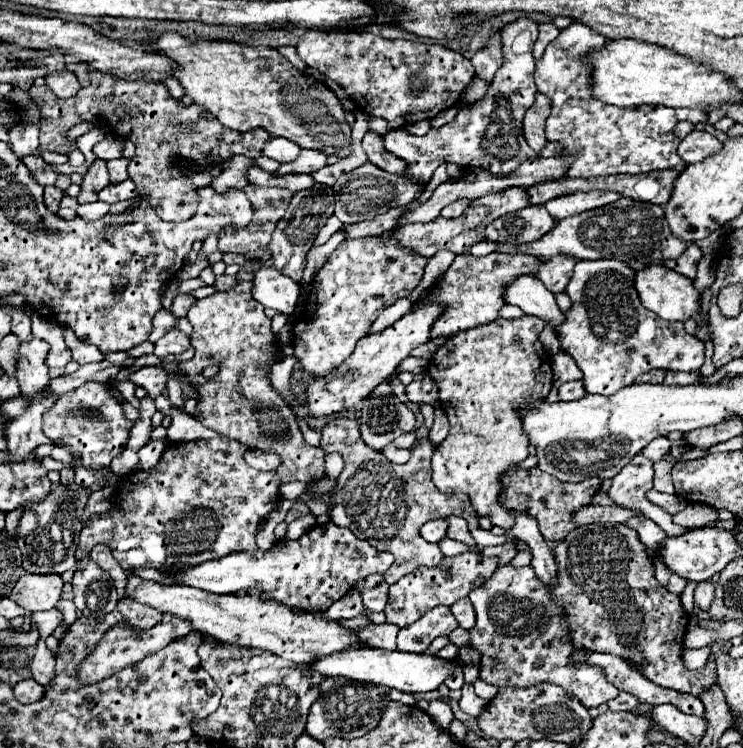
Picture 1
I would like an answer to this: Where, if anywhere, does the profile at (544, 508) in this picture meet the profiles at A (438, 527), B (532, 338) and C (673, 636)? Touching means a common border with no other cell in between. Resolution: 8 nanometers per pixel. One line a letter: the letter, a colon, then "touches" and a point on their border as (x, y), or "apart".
A: apart
B: touches (499, 492)
C: touches (567, 534)

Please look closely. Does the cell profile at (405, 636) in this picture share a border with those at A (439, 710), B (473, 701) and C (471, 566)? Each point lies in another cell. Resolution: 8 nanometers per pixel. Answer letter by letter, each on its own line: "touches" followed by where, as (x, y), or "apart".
A: apart
B: apart
C: touches (425, 613)

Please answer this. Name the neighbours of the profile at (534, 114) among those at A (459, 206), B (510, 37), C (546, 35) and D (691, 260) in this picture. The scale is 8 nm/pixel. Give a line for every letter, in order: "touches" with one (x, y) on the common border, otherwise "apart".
A: apart
B: touches (522, 126)
C: apart
D: apart

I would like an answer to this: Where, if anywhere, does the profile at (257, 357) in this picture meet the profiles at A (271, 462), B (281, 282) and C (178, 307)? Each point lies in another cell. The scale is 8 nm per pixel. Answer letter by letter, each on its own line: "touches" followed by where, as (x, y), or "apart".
A: touches (270, 451)
B: touches (251, 293)
C: touches (189, 308)

